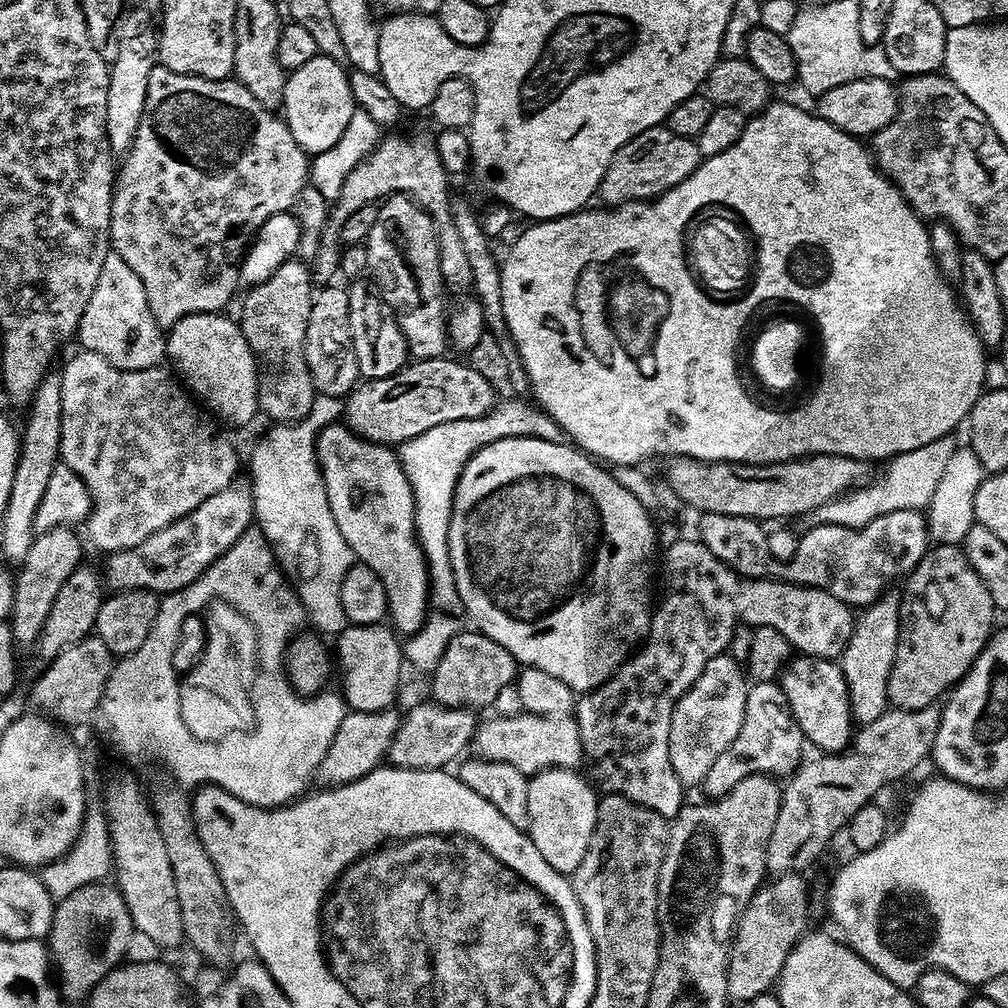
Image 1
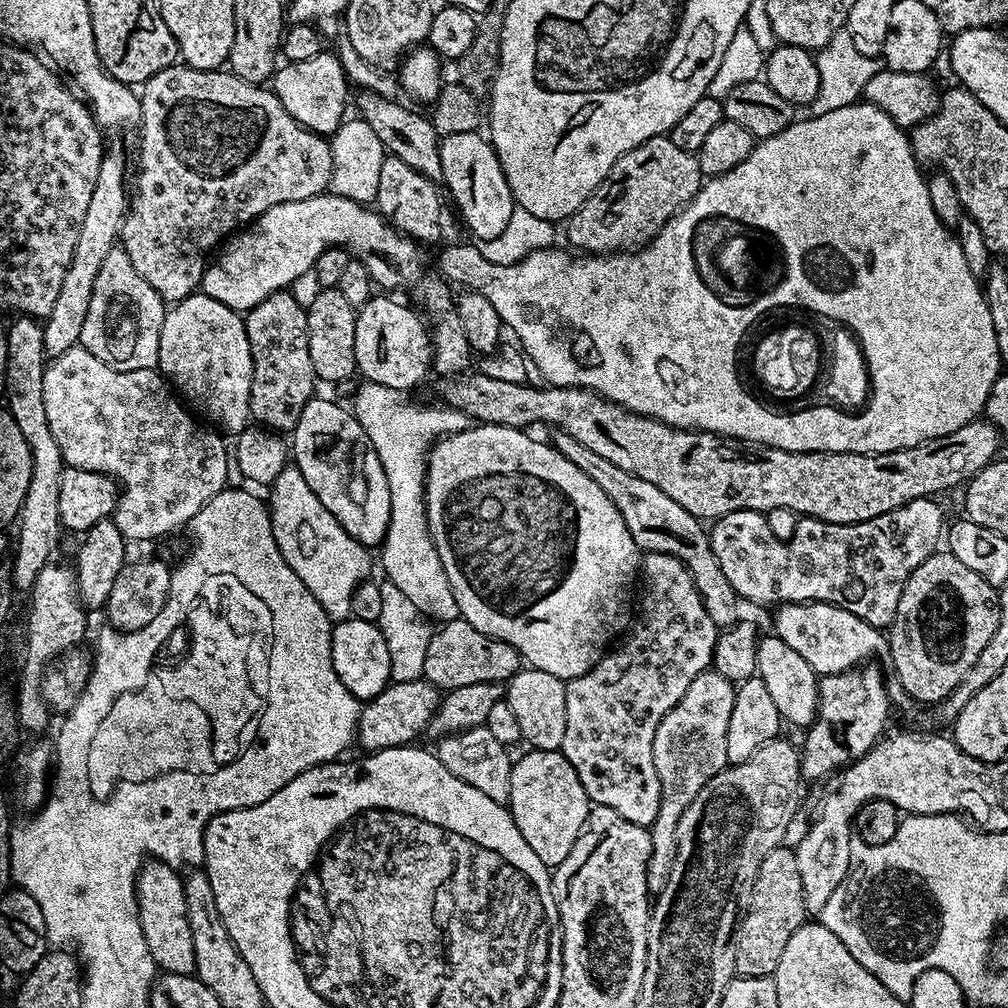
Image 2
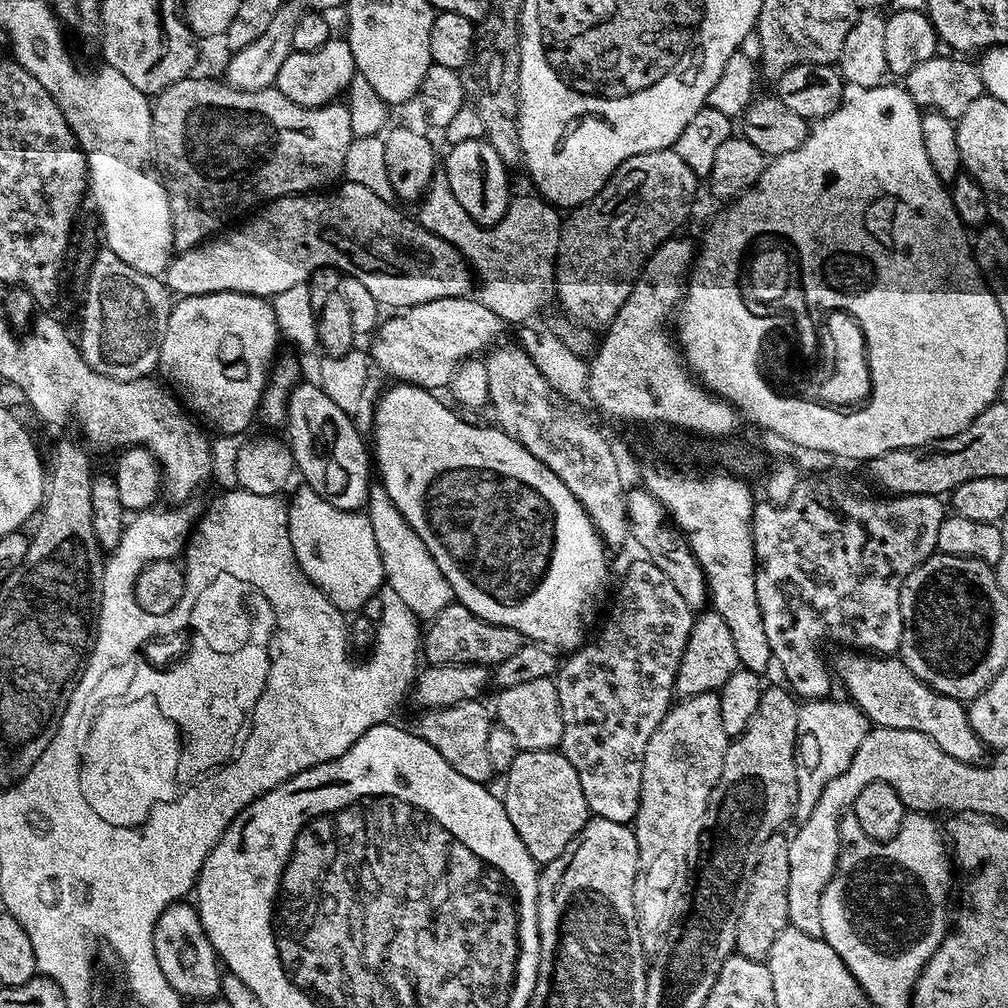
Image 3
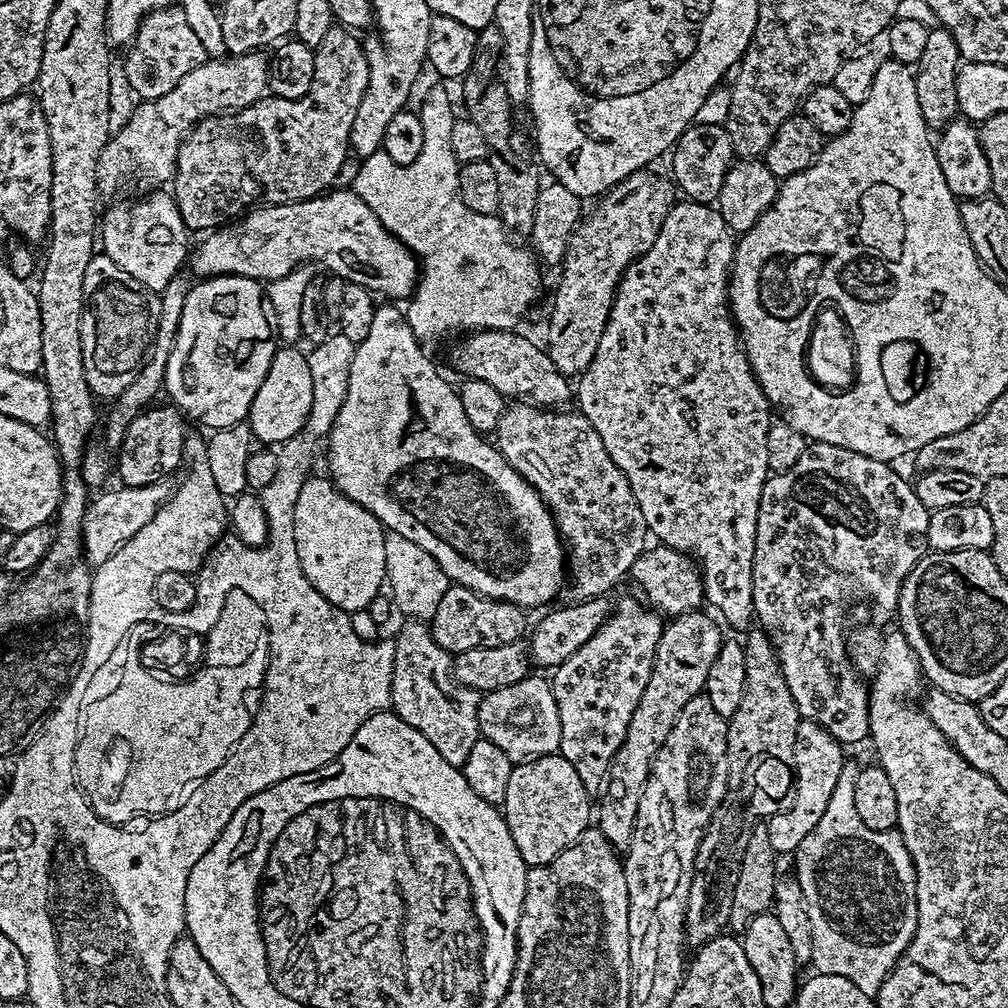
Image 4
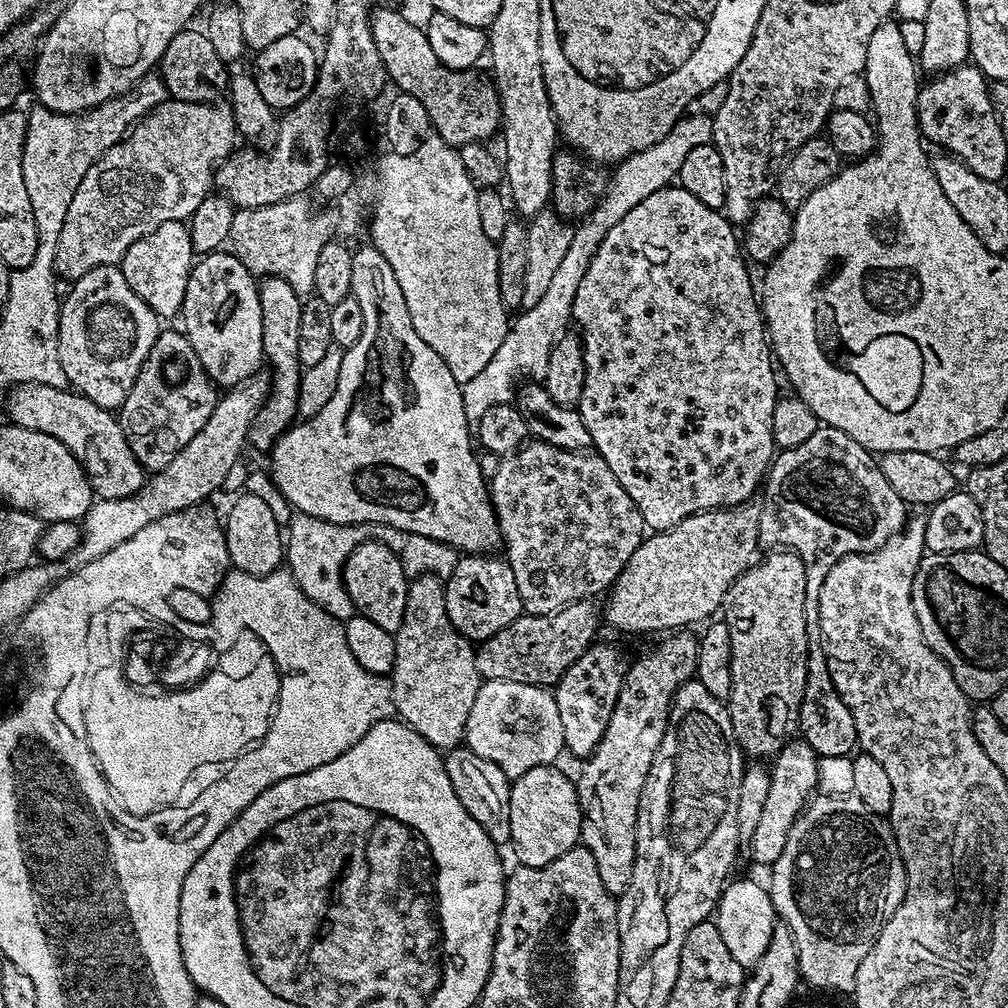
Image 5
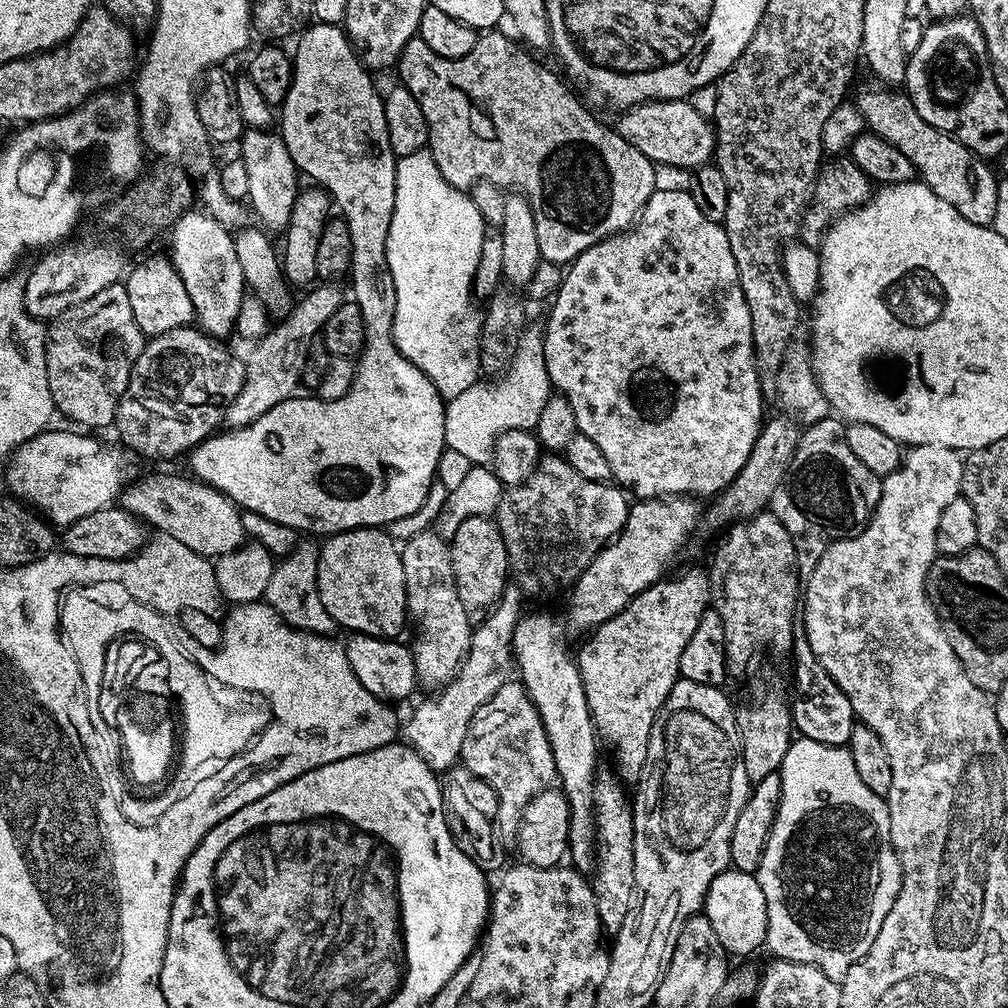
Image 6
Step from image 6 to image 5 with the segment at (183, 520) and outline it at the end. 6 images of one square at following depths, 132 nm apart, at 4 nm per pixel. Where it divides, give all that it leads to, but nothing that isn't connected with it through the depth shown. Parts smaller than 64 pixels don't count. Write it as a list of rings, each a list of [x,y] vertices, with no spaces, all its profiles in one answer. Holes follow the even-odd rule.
[[[17,384],[7,393],[8,416],[13,424],[26,430],[38,430],[58,438],[83,466],[96,500],[126,498],[142,487],[146,470],[130,450],[119,419],[109,409],[90,402],[75,390],[54,388],[45,384]]]

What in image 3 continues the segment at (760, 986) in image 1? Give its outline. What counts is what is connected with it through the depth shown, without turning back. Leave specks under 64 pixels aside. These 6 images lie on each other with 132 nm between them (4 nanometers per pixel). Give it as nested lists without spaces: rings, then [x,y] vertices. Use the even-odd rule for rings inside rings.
[[[778,831],[766,838],[766,842],[762,842],[762,850],[758,850],[758,862],[748,879],[746,898],[738,914],[736,952],[751,960],[767,961],[770,946],[774,946],[774,938],[778,938],[778,934],[782,934],[782,930],[789,927],[790,905],[786,890],[790,890],[790,850],[789,837],[784,835],[783,831]]]

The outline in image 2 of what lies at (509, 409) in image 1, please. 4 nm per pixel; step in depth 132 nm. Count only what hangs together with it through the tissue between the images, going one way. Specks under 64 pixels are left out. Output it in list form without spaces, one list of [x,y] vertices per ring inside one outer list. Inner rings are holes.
[[[363,381],[353,395],[352,413],[370,438],[390,485],[390,522],[380,545],[382,566],[387,574],[385,577],[389,583],[398,586],[398,590],[418,607],[420,613],[435,623],[445,624],[459,619],[461,615],[429,532],[424,476],[432,444],[439,438],[464,432],[472,426],[472,420],[460,409],[444,404],[420,408],[414,404],[404,404],[404,399],[392,387]]]

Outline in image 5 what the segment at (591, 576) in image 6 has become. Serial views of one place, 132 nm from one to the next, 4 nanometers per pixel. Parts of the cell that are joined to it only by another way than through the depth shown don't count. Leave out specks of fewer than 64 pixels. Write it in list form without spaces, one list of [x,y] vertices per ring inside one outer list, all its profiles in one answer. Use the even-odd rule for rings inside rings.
[[[586,599],[574,602],[554,614],[542,614],[541,616],[522,614],[514,622],[510,622],[506,630],[498,630],[498,634],[479,641],[476,648],[476,665],[481,681],[501,680],[502,682],[526,682],[541,686],[556,685],[562,678],[562,674],[566,674],[566,670],[574,666],[574,662],[578,662],[578,658],[582,658],[582,654],[587,648],[592,647],[597,639],[596,627],[601,627],[602,612],[597,605],[595,608],[592,604],[595,603],[591,599]]]

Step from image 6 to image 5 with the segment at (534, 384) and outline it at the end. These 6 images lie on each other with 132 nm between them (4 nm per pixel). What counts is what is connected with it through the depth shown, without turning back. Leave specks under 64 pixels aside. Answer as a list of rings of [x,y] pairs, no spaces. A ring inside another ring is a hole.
[[[692,112],[681,117],[674,127],[653,146],[633,152],[613,169],[614,176],[609,179],[599,203],[579,223],[582,225],[573,229],[572,240],[566,255],[559,263],[546,293],[542,295],[537,305],[519,313],[517,315],[519,317],[511,321],[502,344],[498,346],[498,350],[494,352],[494,357],[486,364],[485,369],[461,385],[463,409],[469,423],[477,423],[488,408],[509,403],[514,396],[516,377],[543,377],[554,342],[569,327],[574,295],[578,292],[578,285],[585,277],[586,269],[597,252],[598,246],[601,245],[602,238],[644,198],[648,198],[650,194],[662,188],[669,187],[677,179],[687,154],[690,154],[696,146],[711,143],[712,138],[712,116],[709,113]]]

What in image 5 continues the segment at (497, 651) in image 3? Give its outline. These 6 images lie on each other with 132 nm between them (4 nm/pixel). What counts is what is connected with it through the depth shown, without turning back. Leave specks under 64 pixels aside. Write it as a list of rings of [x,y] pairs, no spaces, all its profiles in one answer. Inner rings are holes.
[[[464,554],[459,557],[454,572],[446,579],[444,597],[446,598],[446,614],[454,626],[466,639],[479,642],[498,634],[498,630],[506,630],[510,622],[514,622],[524,612],[522,598],[518,598],[518,582],[514,582],[514,570],[507,559],[496,554]]]

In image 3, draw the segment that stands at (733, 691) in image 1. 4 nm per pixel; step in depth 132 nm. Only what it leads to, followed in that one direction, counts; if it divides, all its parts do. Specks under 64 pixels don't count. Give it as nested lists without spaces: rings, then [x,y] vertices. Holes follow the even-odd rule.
[[[703,692],[697,696],[686,696],[679,702],[673,703],[666,714],[666,718],[662,718],[658,730],[654,730],[654,734],[650,734],[650,742],[646,742],[644,765],[642,766],[642,794],[640,795],[638,814],[634,821],[634,831],[638,842],[638,874],[634,878],[634,910],[645,949],[659,949],[663,945],[668,931],[674,926],[674,922],[684,913],[684,899],[688,896],[688,859],[696,850],[696,839],[702,822],[702,814],[706,814],[706,806],[710,802],[712,787],[716,785],[724,769],[724,755],[728,753],[729,743],[730,737],[726,734],[726,730],[722,730],[722,710],[720,709],[720,698],[716,692]]]

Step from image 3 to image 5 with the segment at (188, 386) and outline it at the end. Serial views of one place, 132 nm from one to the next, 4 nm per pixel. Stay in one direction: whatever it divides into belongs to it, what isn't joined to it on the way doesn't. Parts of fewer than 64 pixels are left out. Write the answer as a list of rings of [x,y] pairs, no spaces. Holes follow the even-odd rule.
[[[224,250],[210,252],[191,265],[184,291],[183,320],[182,331],[213,385],[224,390],[235,388],[261,367],[265,355],[258,280],[234,255]]]

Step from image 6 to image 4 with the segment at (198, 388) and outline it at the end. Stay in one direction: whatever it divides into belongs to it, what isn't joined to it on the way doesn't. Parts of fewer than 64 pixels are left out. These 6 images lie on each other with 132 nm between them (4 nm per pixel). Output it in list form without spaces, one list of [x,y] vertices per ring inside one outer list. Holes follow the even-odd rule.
[[[149,407],[140,413],[138,419],[130,422],[123,442],[118,449],[119,483],[125,488],[130,486],[150,486],[154,482],[171,477],[176,467],[181,467],[183,458],[183,440],[186,420],[179,408]]]

